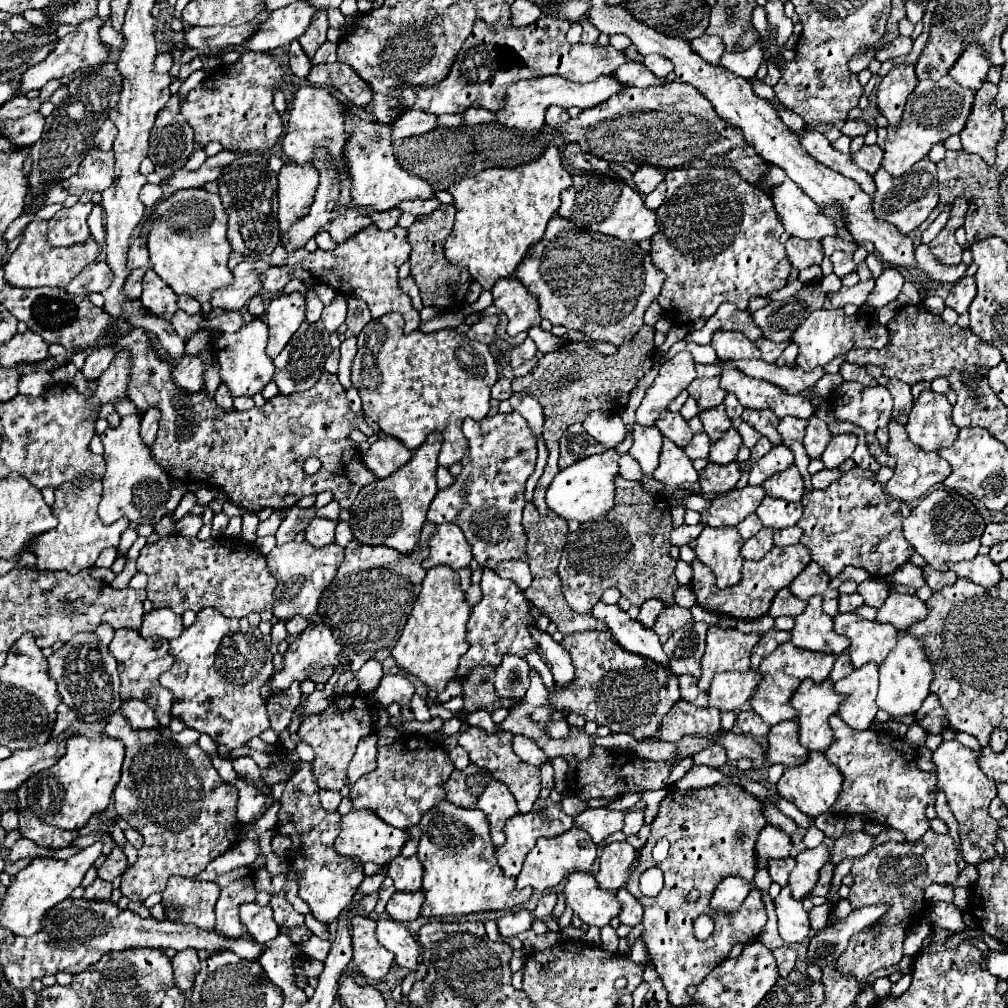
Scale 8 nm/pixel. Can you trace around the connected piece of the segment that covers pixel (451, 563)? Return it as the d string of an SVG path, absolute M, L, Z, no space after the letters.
M439 524L435 536L429 540L429 548L429 558L423 562L427 570L441 564L447 564L453 570L461 570L469 568L469 562L473 560L471 546L455 524Z

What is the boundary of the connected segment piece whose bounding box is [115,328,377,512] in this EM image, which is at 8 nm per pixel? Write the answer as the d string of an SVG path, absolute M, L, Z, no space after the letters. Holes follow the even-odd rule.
M131 328L127 336L121 336L115 342L119 348L125 348L131 352L131 384L127 388L131 402L141 412L147 412L147 408L157 408L161 412L159 432L153 446L153 458L173 480L179 480L185 484L201 482L207 488L221 488L227 494L227 500L235 502L237 506L249 512L259 512L263 508L287 510L295 506L303 496L319 494L323 490L331 490L335 494L335 500L343 508L349 508L357 492L361 490L361 486L377 480L363 466L361 456L355 448L355 442L349 440L351 430L373 432L373 428L361 416L355 416L351 412L347 396L345 396L345 388L339 384L337 374L323 372L323 376L317 380L317 384L311 390L291 394L291 396L277 394L271 400L267 400L261 408L255 406L249 412L223 412L215 404L215 400L211 400L207 394L203 392L187 394L171 382L173 364L159 360L157 354L151 352L149 338L143 328ZM311 456L321 460L321 470L315 474L305 474L303 464Z

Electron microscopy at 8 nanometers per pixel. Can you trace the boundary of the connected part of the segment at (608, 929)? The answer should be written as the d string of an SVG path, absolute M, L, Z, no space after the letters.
M603 926L603 928L601 928L599 948L607 950L607 952L617 952L617 944L619 944L619 938L617 938L615 928L613 928L613 926Z

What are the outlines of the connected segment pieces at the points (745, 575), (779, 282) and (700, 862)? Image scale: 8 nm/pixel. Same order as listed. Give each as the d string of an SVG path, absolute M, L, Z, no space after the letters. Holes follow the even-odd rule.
M793 544L787 548L773 546L771 552L767 552L761 560L755 560L755 562L745 560L743 562L741 582L737 586L719 590L715 586L715 576L711 574L711 570L707 566L703 566L699 560L695 560L691 564L691 568L693 568L693 592L697 596L697 604L709 612L725 614L725 616L741 618L741 620L747 620L747 618L755 620L767 612L775 592L781 588L787 588L795 580L795 576L799 576L803 572L803 568L809 562L811 562L811 558L809 558L809 552L803 544Z
M677 166L665 172L667 196L657 208L659 232L651 238L651 258L653 264L665 272L665 284L659 294L659 304L663 314L673 324L689 324L699 318L707 320L721 302L733 302L739 310L747 310L751 296L767 296L775 290L781 290L787 284L791 272L791 262L787 260L785 248L779 242L779 236L785 232L779 224L777 212L771 204L771 198L765 190L745 182L731 168L687 168Z
M713 784L707 788L689 790L687 794L677 794L677 788L671 786L667 796L661 800L657 816L651 822L649 840L641 848L641 864L627 880L625 888L643 906L641 940L649 952L649 958L659 978L663 980L669 992L669 1002L673 1006L691 1004L685 992L687 986L697 986L719 962L727 958L735 944L747 944L751 940L757 940L759 932L763 930L767 922L767 910L759 888L753 886L743 906L731 914L711 910L709 898L715 886L725 876L741 876L749 884L755 882L755 840L765 824L767 820L761 802L737 784ZM741 830L745 832L743 844L735 842L735 832ZM651 866L661 868L661 872L665 874L665 886L655 898L647 898L639 892L639 876ZM691 888L699 888L701 892L697 902L687 900ZM699 914L709 914L715 922L713 934L703 942L693 936L693 922Z

